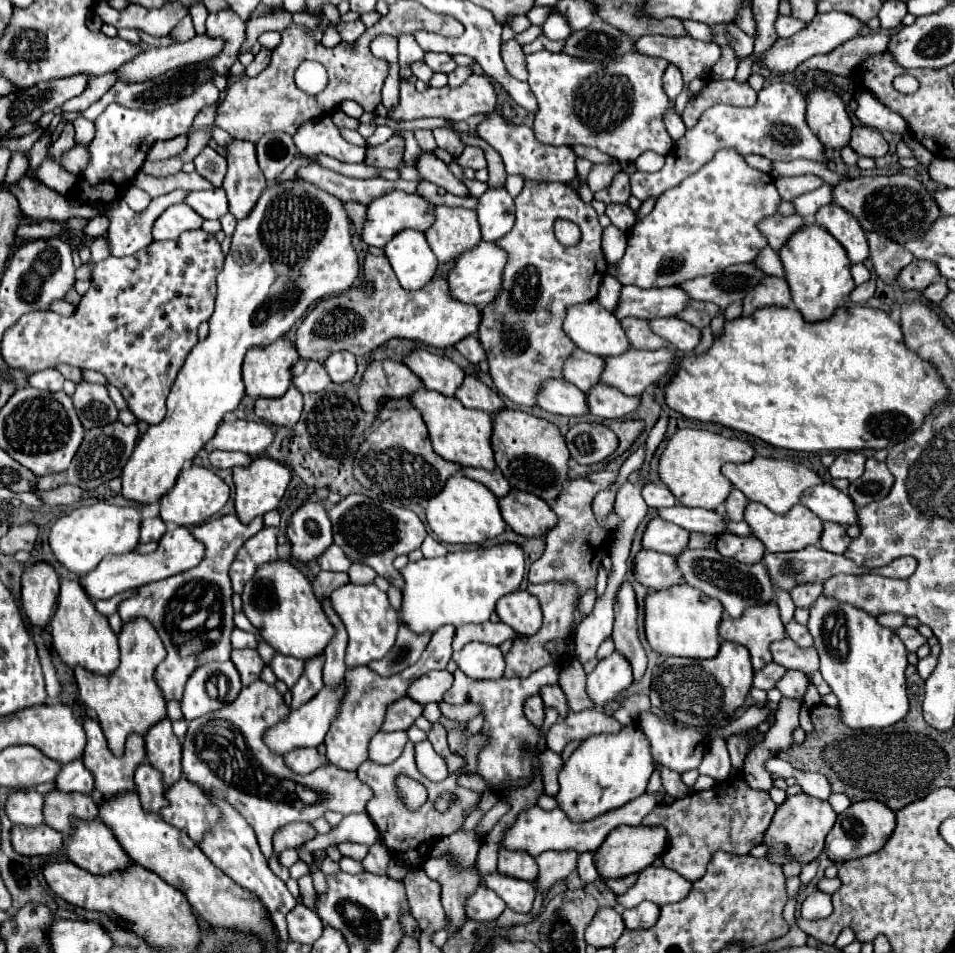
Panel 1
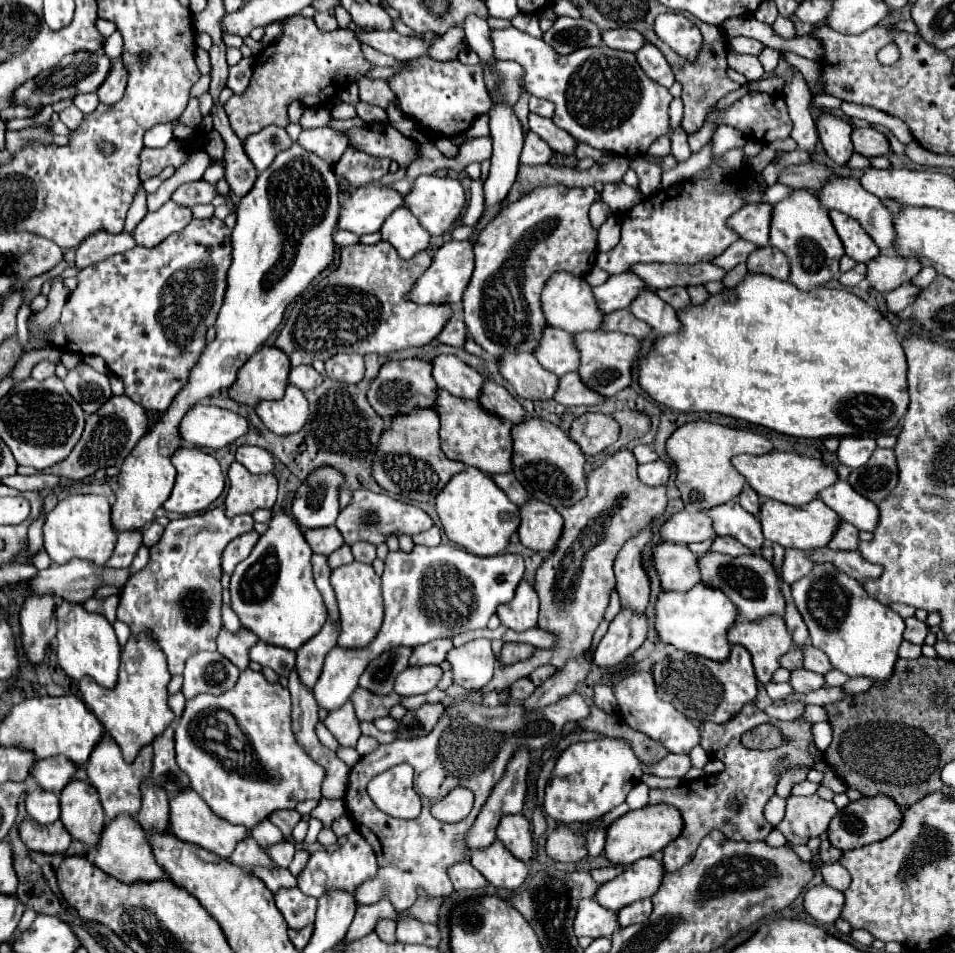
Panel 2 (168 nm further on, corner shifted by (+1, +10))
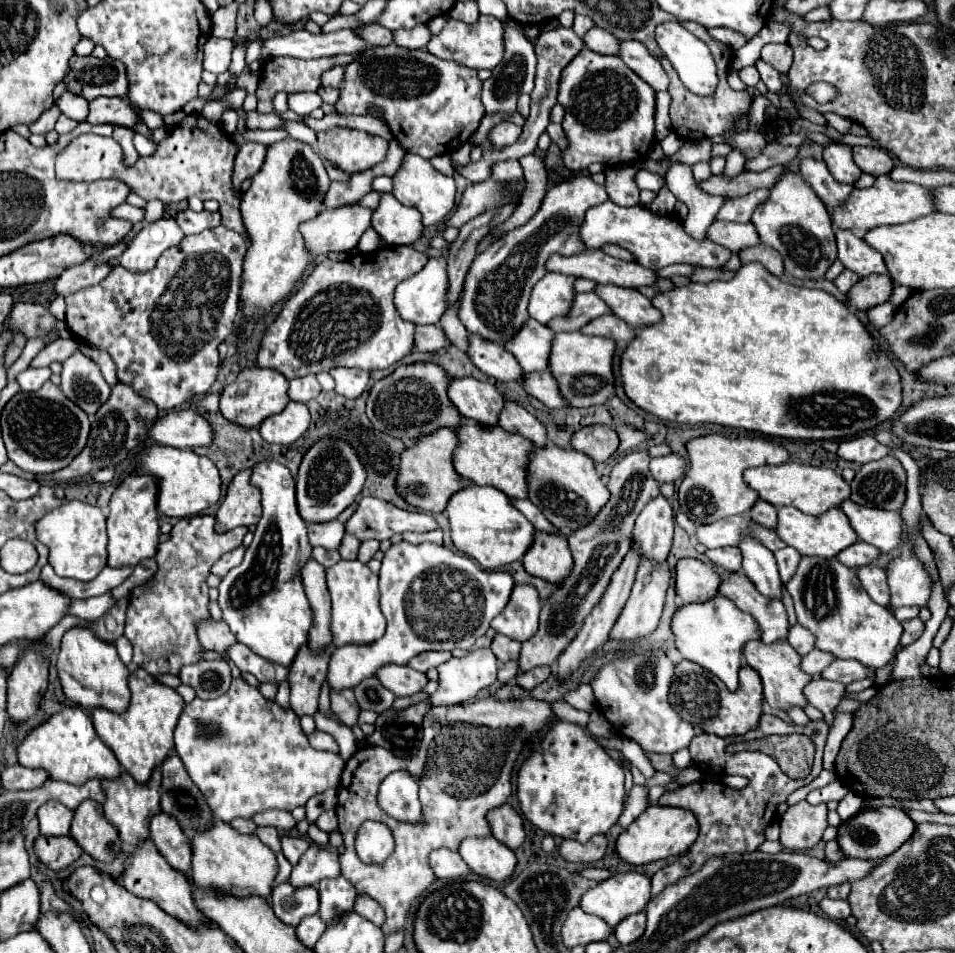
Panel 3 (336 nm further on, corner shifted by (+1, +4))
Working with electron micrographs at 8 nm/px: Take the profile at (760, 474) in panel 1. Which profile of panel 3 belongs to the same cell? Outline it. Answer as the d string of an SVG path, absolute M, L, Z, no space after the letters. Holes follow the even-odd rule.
M785 462L779 466L765 464L759 468L747 468L743 478L745 478L745 484L761 496L761 500L773 504L775 508L793 506L801 510L803 514L811 514L811 516L819 516L825 510L839 506L851 494L849 484L837 472L829 468L815 468L815 466L805 466L795 462Z

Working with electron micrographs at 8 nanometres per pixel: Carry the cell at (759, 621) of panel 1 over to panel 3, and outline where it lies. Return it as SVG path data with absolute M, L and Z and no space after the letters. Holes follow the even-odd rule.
M753 640L745 644L743 650L743 658L747 662L747 666L751 666L753 670L757 670L757 674L761 676L763 682L763 696L769 702L771 708L789 708L789 706L801 706L805 708L807 702L803 698L803 688L807 682L811 682L811 676L805 674L799 668L801 656L789 646L789 642L773 642L773 644L763 644L761 640Z

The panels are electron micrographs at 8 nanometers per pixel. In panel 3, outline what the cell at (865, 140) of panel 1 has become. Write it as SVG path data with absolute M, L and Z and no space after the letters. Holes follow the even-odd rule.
M853 146L853 160L855 164L873 176L889 174L895 166L893 158L883 148L869 148L869 146Z

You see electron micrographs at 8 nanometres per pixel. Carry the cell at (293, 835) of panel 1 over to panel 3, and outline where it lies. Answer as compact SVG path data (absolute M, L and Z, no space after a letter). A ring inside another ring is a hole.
M265 810L257 816L253 816L253 822L257 826L273 826L281 832L291 832L295 828L295 820L289 812L285 810Z

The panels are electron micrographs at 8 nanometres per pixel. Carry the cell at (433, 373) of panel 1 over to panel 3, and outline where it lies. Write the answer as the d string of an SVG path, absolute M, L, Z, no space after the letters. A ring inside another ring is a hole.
M449 378L449 400L465 416L483 426L495 426L503 408L503 396L489 382L475 378Z

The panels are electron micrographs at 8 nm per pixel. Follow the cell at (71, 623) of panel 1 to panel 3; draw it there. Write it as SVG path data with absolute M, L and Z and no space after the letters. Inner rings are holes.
M71 628L65 632L57 658L57 672L65 696L83 708L107 708L121 712L127 708L131 692L127 686L127 666L119 660L113 644L99 640L89 628Z

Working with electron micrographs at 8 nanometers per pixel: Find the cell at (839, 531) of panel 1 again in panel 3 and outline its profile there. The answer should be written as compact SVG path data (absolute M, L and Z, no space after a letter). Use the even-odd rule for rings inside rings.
M857 542L853 546L847 546L845 550L841 550L837 554L837 560L849 568L859 568L859 566L865 566L865 564L873 564L873 560L879 556L879 550L871 544L865 544L865 542Z

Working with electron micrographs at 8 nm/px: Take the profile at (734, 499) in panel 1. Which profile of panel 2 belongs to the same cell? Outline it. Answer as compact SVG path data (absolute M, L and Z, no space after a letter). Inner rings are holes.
M749 484L743 488L741 498L737 498L737 502L739 502L749 514L753 514L753 516L757 516L759 510L761 510L761 498L759 498L759 494L757 494Z

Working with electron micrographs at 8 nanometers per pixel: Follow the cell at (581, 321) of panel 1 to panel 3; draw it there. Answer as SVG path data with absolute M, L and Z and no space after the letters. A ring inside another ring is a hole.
M545 274L533 288L531 292L531 300L529 300L529 316L539 320L541 324L549 324L553 318L565 318L573 306L573 298L575 298L575 284L577 278L573 276L565 276L565 274Z

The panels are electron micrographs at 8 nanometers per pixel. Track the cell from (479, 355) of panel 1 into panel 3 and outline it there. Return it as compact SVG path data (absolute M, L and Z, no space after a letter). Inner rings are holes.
M439 324L417 326L415 350L419 350L419 352L437 352L445 346L451 346L451 340L445 336L445 332Z

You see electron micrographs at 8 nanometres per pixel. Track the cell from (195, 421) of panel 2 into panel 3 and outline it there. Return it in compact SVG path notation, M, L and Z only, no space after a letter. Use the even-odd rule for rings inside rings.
M177 410L157 420L151 426L149 436L159 444L173 448L197 448L213 442L213 426L193 410Z

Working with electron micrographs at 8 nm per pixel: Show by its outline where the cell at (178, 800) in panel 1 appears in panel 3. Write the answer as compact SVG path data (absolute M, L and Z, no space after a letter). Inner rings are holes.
M213 820L213 826L209 826L209 830L193 832L191 846L193 846L191 878L197 886L221 894L233 894L239 898L249 894L259 894L263 898L269 898L271 882L277 874L277 860L273 852L257 836L239 834L231 824Z

